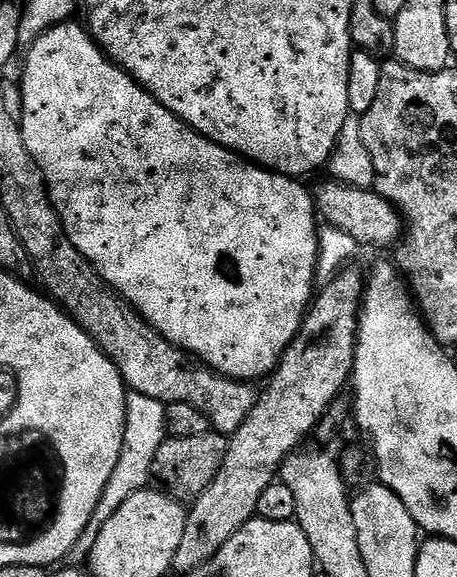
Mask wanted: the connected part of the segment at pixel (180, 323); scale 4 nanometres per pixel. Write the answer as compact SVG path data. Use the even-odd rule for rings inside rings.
M77 20L61 21L58 25L53 25L51 29L45 29L34 42L25 50L26 62L22 65L22 117L20 113L20 124L22 126L22 134L24 135L24 143L28 147L30 154L36 159L36 163L42 168L42 178L46 180L46 190L50 192L50 201L54 204L54 209L58 212L58 217L62 220L64 231L68 235L68 239L76 247L76 251L80 251L80 255L84 255L84 259L88 259L90 266L102 276L102 278L116 290L123 299L130 303L130 306L142 316L146 322L154 328L160 335L164 335L164 339L168 339L176 347L180 347L191 357L197 357L199 361L209 365L211 369L222 374L223 377L231 377L234 381L244 381L247 383L257 382L257 377L261 379L269 378L270 374L278 368L278 363L282 359L287 347L296 339L296 335L302 326L304 311L309 309L315 296L316 285L314 289L314 281L318 277L318 262L320 260L320 226L319 218L316 216L314 208L314 195L309 188L305 189L301 180L293 177L285 177L279 173L271 173L268 169L263 169L260 165L255 165L252 161L247 161L245 157L234 153L230 149L226 149L222 145L217 145L214 141L209 141L204 135L200 135L188 123L184 123L172 111L168 111L168 107L164 107L143 85L132 80L120 66L114 64L102 48L94 42L90 36L85 24L76 23Z

